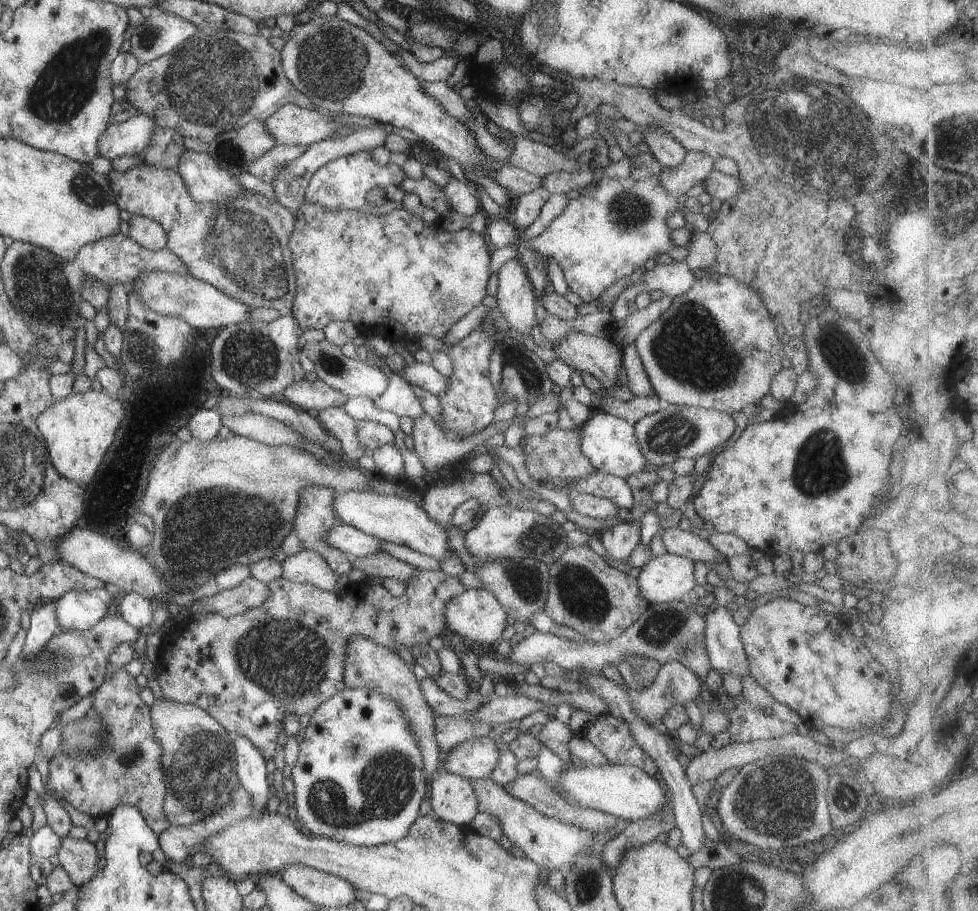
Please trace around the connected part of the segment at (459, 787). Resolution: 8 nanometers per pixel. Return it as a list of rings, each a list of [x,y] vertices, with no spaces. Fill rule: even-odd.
[[[445,770],[427,784],[429,802],[435,817],[467,826],[477,814],[477,799],[468,779]]]

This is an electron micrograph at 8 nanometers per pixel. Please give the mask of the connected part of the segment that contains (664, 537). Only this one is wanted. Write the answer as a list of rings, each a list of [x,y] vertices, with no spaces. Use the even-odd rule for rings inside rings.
[[[668,528],[661,531],[660,536],[664,549],[695,562],[700,560],[709,564],[713,561],[723,561],[716,550],[705,540],[695,534],[695,531],[681,531],[681,529]]]

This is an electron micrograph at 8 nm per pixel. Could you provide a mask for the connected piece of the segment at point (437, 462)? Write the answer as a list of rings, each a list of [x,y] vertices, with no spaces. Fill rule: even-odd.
[[[421,413],[413,419],[411,436],[413,439],[413,453],[422,465],[435,479],[437,470],[447,464],[457,464],[463,456],[471,453],[477,444],[483,444],[494,434],[503,434],[505,430],[518,420],[514,415],[503,422],[492,421],[477,434],[465,437],[459,441],[450,441],[444,437],[437,423],[426,413]]]

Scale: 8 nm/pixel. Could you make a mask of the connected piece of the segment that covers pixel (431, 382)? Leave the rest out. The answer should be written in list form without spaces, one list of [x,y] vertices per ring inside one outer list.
[[[417,361],[408,365],[405,364],[399,376],[409,385],[419,386],[419,388],[427,390],[433,396],[447,390],[446,378],[441,376],[431,365],[418,363]]]

